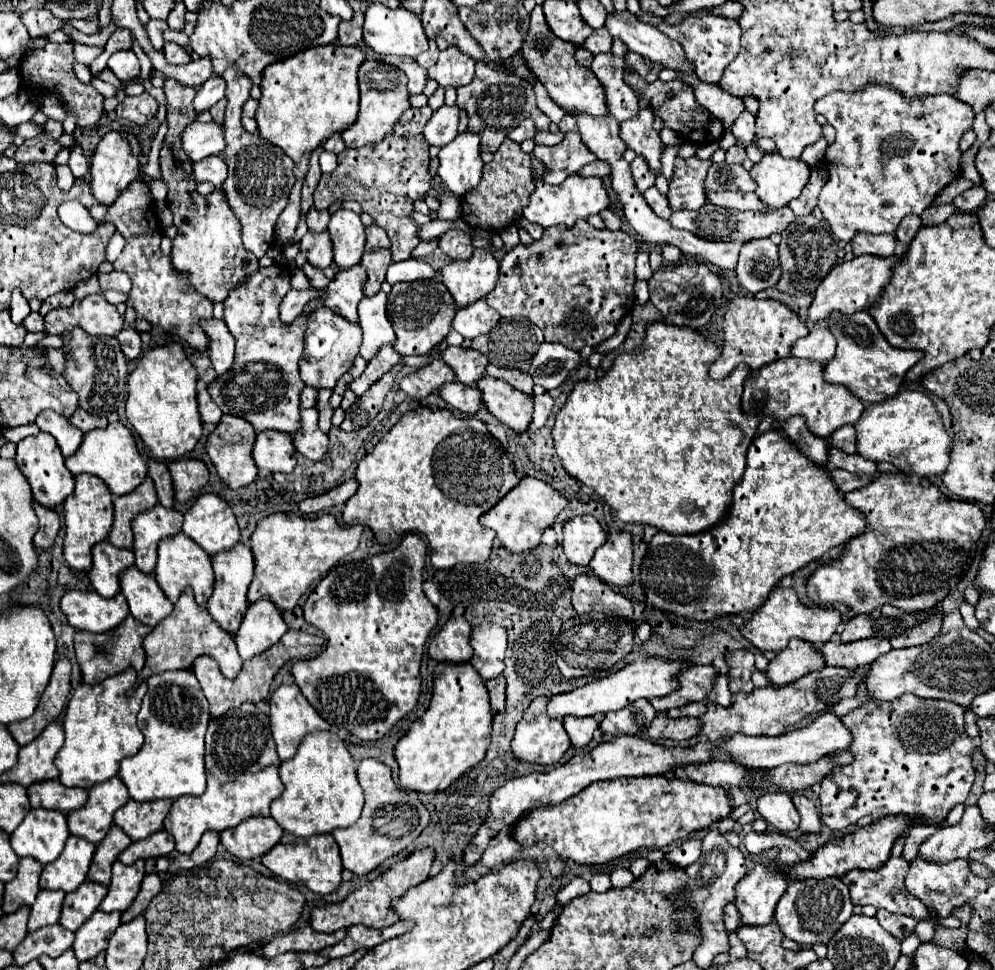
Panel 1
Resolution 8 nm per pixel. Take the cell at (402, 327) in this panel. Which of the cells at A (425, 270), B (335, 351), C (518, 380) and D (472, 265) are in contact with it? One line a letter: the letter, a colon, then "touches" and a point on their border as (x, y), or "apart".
A: touches (415, 280)
B: apart
C: apart
D: touches (448, 291)

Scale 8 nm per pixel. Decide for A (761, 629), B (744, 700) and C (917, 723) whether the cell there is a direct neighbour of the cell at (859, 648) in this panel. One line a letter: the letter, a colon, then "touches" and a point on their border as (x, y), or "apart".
A: touches (823, 642)
B: touches (845, 666)
C: apart

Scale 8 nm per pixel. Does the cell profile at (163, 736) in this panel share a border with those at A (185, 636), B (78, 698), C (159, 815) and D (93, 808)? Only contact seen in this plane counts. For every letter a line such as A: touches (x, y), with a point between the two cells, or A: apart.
A: touches (168, 671)
B: touches (139, 748)
C: touches (149, 800)
D: touches (124, 785)

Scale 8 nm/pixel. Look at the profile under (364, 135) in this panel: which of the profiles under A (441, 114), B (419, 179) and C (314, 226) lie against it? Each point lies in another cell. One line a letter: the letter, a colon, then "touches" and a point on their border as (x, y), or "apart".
A: apart
B: touches (385, 136)
C: apart

